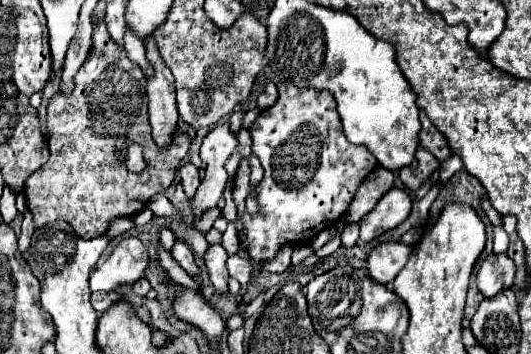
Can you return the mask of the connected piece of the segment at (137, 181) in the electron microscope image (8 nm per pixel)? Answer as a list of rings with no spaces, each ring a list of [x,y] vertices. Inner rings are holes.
[[[103,19],[95,23],[89,57],[73,81],[75,89],[71,93],[55,93],[49,101],[47,143],[51,155],[49,161],[25,181],[23,193],[27,195],[27,207],[37,227],[63,219],[79,237],[93,239],[107,231],[113,217],[139,213],[153,195],[171,185],[181,159],[187,155],[191,137],[177,125],[169,145],[159,147],[153,141],[147,115],[145,75],[139,65],[129,61],[125,49],[111,41]],[[127,139],[143,145],[147,161],[143,173],[129,173],[117,161],[117,153]]]

